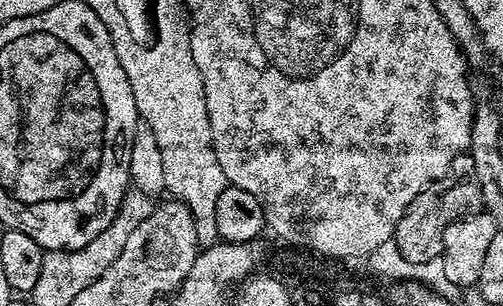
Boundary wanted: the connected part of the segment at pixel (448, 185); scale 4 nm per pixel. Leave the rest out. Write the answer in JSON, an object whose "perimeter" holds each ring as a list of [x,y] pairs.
{"perimeter":[[[467,152],[455,156],[446,174],[423,188],[423,192],[419,192],[419,196],[407,204],[407,212],[403,212],[403,220],[399,220],[392,242],[414,267],[421,266],[424,262],[436,263],[441,256],[443,236],[447,228],[466,214],[482,213],[484,205],[483,188],[479,188],[479,176],[475,176],[475,160]]]}

